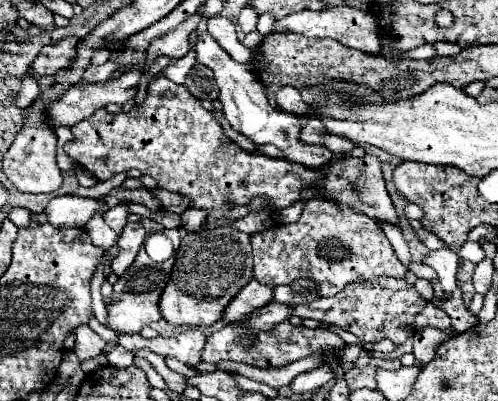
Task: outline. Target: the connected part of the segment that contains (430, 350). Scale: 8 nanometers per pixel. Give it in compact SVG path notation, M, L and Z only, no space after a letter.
M424 328L422 332L414 334L414 356L416 356L416 366L424 366L432 360L434 356L434 348L436 344L442 344L444 338L448 340L448 336L454 336L456 330L438 330L438 328Z

